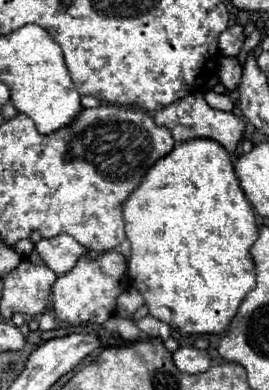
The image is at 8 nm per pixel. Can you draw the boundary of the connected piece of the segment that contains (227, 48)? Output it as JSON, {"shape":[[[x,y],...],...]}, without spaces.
{"shape":[[[236,24],[236,26],[232,26],[232,28],[228,28],[228,30],[224,30],[224,32],[220,34],[218,46],[220,46],[220,50],[222,50],[224,56],[238,56],[244,40],[246,40],[246,38],[244,38],[244,34],[242,34],[242,26]]]}

